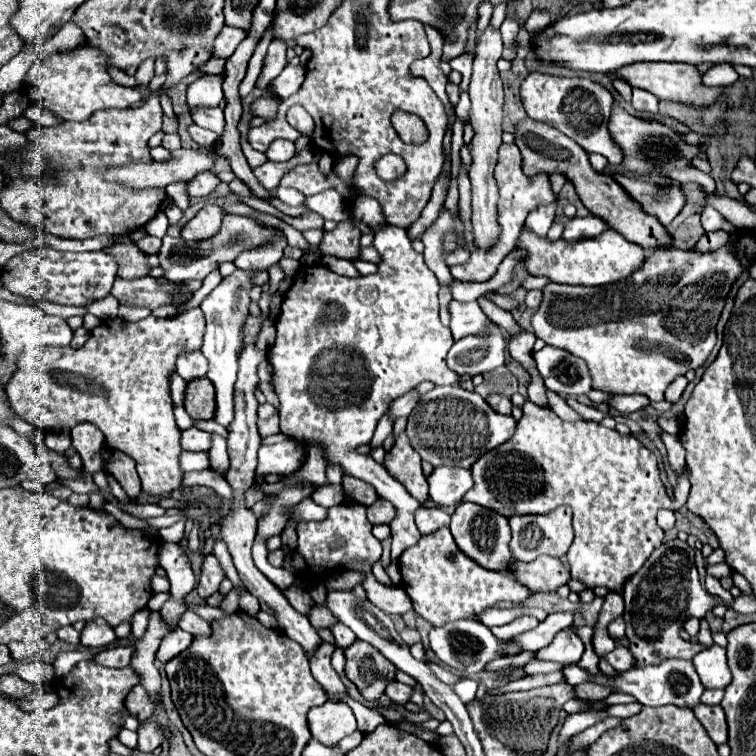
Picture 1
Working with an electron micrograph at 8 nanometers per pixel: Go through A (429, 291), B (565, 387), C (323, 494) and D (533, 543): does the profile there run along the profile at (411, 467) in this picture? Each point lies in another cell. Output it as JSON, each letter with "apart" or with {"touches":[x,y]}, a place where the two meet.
{"A":{"touches":[402,483]},"B":"apart","C":"apart","D":"apart"}

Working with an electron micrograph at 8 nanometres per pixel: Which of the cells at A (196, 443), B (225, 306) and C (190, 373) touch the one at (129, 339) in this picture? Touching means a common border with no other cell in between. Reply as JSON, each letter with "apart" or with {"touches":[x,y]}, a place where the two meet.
{"A":{"touches":[180,441]},"B":{"touches":[204,326]},"C":{"touches":[182,352]}}

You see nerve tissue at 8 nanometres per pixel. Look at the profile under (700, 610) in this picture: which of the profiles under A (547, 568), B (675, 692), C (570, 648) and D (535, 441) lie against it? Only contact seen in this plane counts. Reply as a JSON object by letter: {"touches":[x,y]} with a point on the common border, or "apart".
{"A":"apart","B":{"touches":[662,662]},"C":"apart","D":{"touches":[643,564]}}

